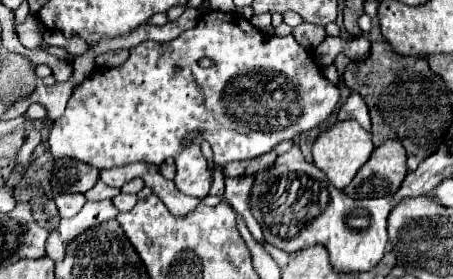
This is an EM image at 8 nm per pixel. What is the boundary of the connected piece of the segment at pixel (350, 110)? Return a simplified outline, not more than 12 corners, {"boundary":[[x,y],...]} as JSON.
{"boundary":[[356,92],[342,104],[338,120],[372,128],[370,110]]}

